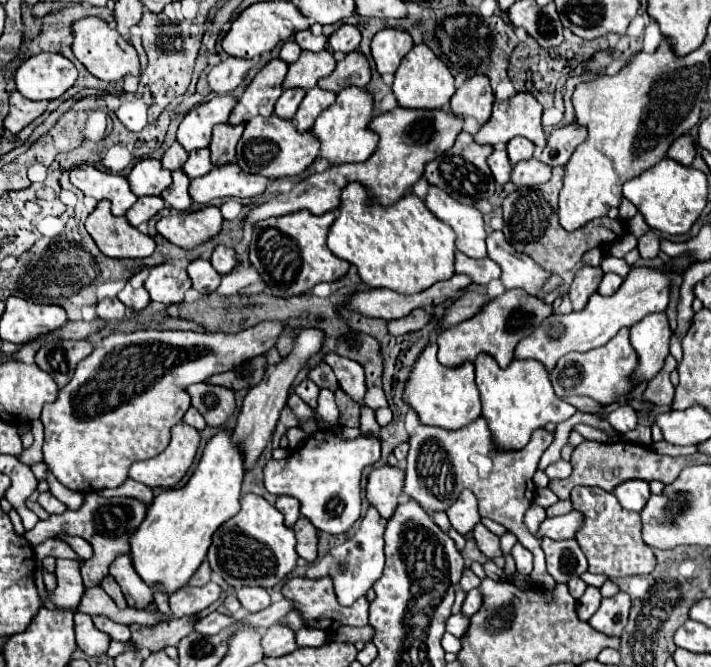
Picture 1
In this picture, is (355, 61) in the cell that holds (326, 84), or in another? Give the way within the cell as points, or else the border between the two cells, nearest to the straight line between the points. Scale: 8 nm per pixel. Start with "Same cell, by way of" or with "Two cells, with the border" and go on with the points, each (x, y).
Same cell, by way of (342, 74)

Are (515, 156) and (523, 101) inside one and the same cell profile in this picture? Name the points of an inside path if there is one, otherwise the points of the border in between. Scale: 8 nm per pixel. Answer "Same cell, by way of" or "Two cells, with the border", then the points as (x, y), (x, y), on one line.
Two cells, with the border (506, 144), (510, 142), (510, 140), (513, 140), (518, 136), (523, 136), (524, 138), (531, 140), (535, 145)

